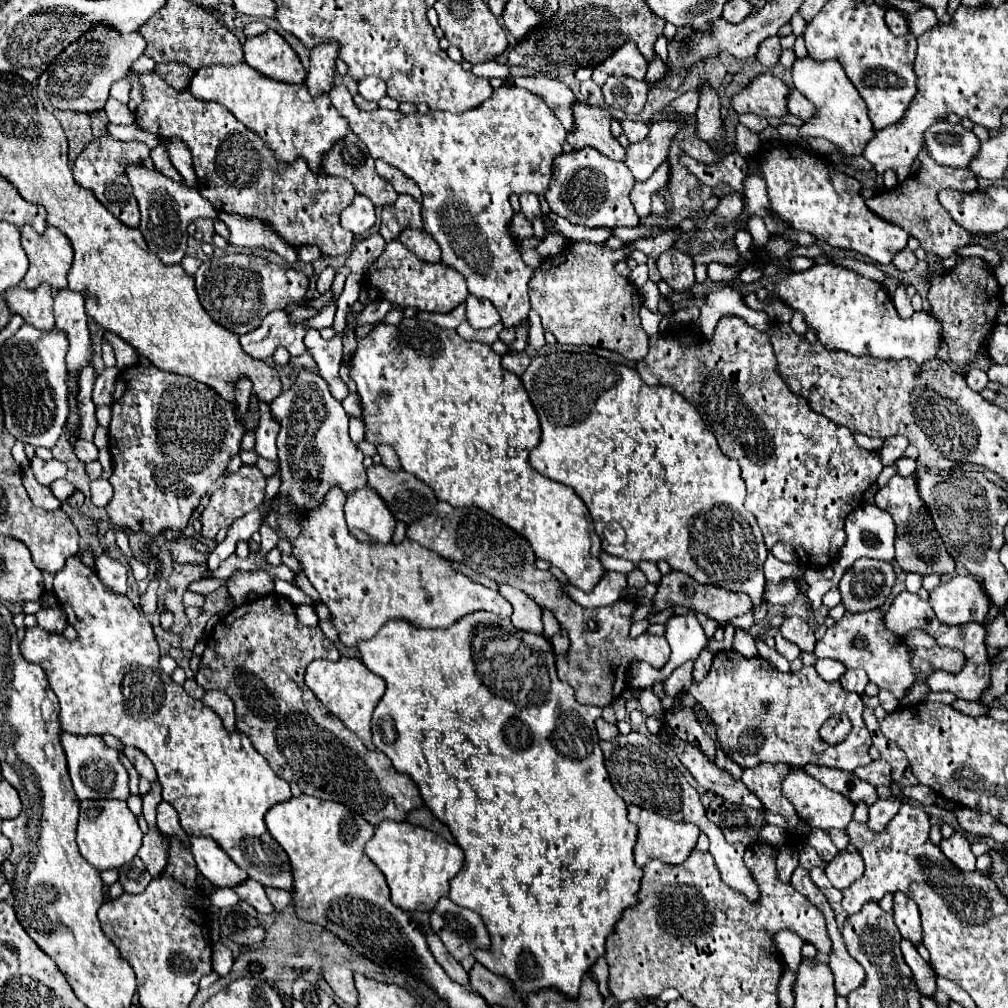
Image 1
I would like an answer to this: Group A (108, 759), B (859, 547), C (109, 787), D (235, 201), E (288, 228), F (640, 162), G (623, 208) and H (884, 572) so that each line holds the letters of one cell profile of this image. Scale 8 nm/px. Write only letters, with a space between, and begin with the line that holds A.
A C
B
D E
F
G
H

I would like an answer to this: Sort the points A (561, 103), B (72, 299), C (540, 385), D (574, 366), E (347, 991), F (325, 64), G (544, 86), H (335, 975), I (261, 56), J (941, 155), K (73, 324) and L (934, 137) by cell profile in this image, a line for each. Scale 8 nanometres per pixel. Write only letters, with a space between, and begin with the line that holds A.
A G
B K
C D
E H
F
I
J L

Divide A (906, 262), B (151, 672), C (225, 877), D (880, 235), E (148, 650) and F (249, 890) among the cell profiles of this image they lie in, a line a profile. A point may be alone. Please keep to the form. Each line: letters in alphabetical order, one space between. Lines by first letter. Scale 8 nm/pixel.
A
B E
C
D
F

